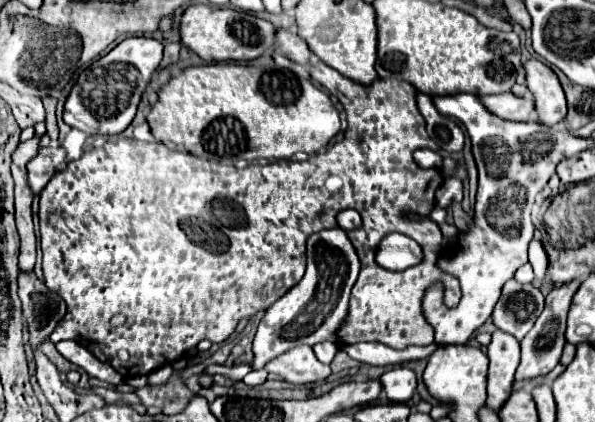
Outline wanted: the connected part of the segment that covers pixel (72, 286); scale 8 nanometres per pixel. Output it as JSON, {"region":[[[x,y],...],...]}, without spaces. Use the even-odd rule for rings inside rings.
{"region":[[[322,61],[310,67],[310,75],[328,93],[336,95],[346,111],[348,129],[344,131],[344,139],[326,149],[326,153],[312,155],[306,161],[254,163],[236,169],[206,163],[194,155],[172,151],[162,143],[118,139],[82,153],[80,159],[70,161],[64,171],[58,171],[48,181],[38,205],[44,253],[42,271],[46,287],[56,291],[68,305],[68,313],[50,337],[52,343],[72,339],[100,361],[110,363],[124,379],[148,375],[162,365],[174,363],[202,339],[222,343],[236,331],[240,319],[266,311],[302,279],[306,269],[306,239],[316,231],[336,227],[336,213],[342,209],[356,209],[362,217],[362,227],[348,231],[362,269],[350,297],[350,319],[346,319],[340,333],[344,345],[378,341],[402,351],[410,345],[424,347],[434,343],[434,331],[420,313],[422,291],[430,283],[442,281],[446,285],[446,305],[456,307],[460,301],[460,283],[454,275],[436,267],[442,245],[438,225],[402,219],[404,211],[430,213],[434,191],[442,183],[438,169],[420,169],[412,159],[412,153],[420,147],[438,151],[416,107],[416,91],[410,83],[398,79],[378,79],[370,87],[362,87]],[[330,175],[340,175],[342,179],[342,187],[334,193],[324,185]],[[394,231],[420,243],[424,261],[418,267],[394,273],[372,265],[380,241]]]}

